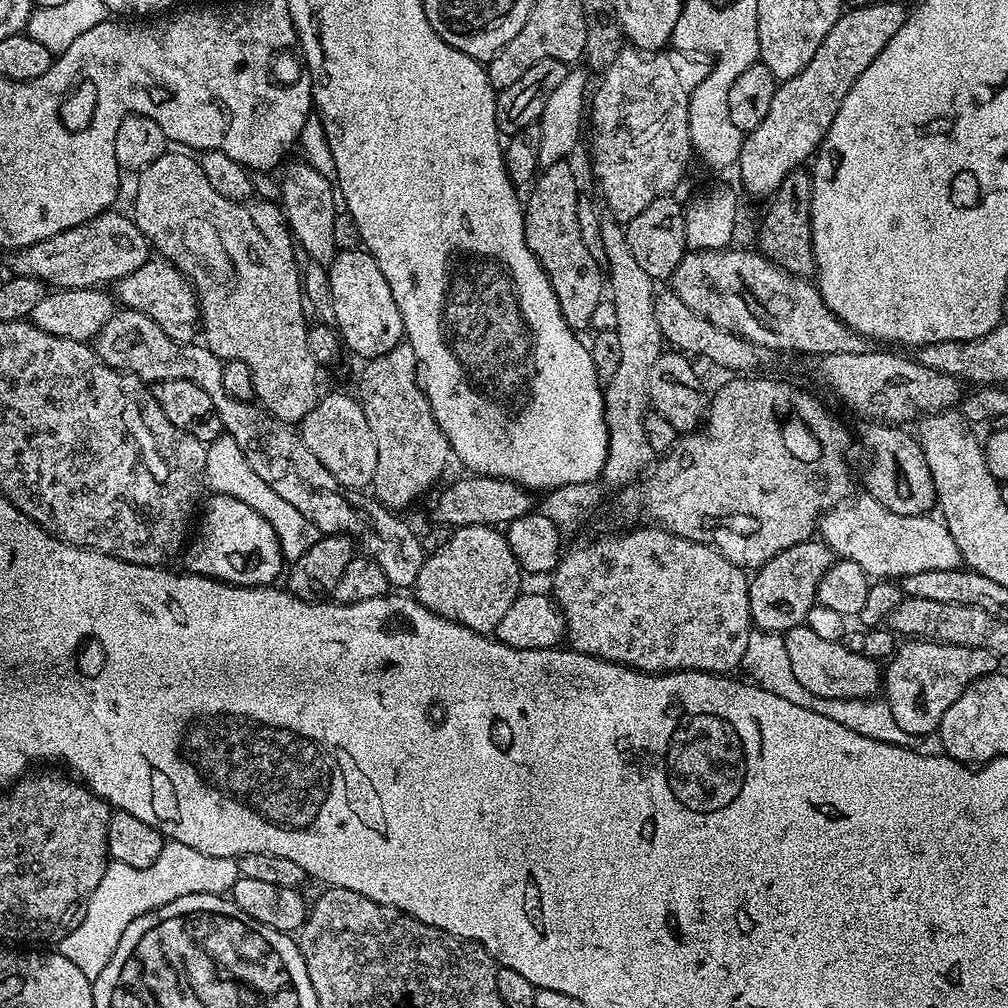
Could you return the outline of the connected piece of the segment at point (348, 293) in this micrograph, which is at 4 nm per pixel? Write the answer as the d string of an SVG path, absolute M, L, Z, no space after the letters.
M355 248L337 251L327 269L336 319L334 327L343 347L345 344L364 362L394 350L394 346L405 339L404 323L398 302L394 302L394 294L390 294L390 282L386 282L386 274L378 270L378 262L374 262L368 252Z

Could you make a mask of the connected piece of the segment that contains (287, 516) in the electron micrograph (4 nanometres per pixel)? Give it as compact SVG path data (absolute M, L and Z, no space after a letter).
M227 434L220 435L206 447L204 482L209 493L233 496L238 498L238 502L246 502L250 510L258 510L258 514L262 514L262 518L266 518L266 522L274 526L274 534L278 538L285 561L302 558L302 554L306 554L306 550L310 550L310 546L314 546L314 542L322 535L306 517L294 510L294 506L290 506L290 502L286 502L286 498L274 494L274 490L270 490L270 486L266 486L266 482L262 482L262 478L254 474L254 469L250 462L246 462L246 454L242 454L238 442L234 442L234 438Z

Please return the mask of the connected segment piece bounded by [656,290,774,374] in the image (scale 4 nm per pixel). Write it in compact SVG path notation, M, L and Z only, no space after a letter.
M671 290L661 291L656 297L656 313L658 314L658 330L662 330L665 341L673 349L679 350L689 357L705 356L713 360L720 368L729 368L732 374L752 374L755 368L768 364L774 359L770 348L763 348L743 340L733 332L725 332L723 328L715 328L708 320L703 320L682 298L678 298Z

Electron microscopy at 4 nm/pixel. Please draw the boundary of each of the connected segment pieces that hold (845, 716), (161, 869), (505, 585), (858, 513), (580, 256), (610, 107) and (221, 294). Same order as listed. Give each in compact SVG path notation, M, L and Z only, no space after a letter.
M749 631L746 654L742 658L740 668L745 672L743 675L762 690L770 690L770 694L778 694L778 698L786 698L786 702L794 702L794 706L806 706L826 718L834 718L834 722L846 726L846 730L854 730L878 742L890 742L894 746L915 749L921 747L921 737L912 736L906 728L898 726L894 713L890 710L887 700L883 698L851 700L850 698L822 698L818 694L810 694L810 690L806 690L806 686L802 686L798 678L794 678L794 670L790 666L790 654L786 654L784 637L781 633Z
M177 840L165 843L162 854L158 854L158 858L145 868L126 866L112 860L106 874L102 874L102 882L98 882L98 890L90 894L86 918L82 918L76 929L60 940L58 951L70 958L70 962L74 962L88 980L95 982L98 974L106 970L106 962L114 958L114 950L118 950L118 942L122 942L122 934L126 934L126 926L130 926L134 918L153 912L186 894L219 896L231 893L240 875L233 857L202 854L202 850L194 850L194 846L186 846Z
M466 526L455 529L450 542L446 542L442 550L425 555L422 570L418 570L414 599L426 606L426 610L450 622L458 622L475 632L492 634L495 633L498 622L506 618L506 610L514 606L521 594L520 576L522 577L520 563L514 558L514 550L510 550L507 535L499 527Z
M860 496L831 508L818 522L819 537L837 557L857 562L863 572L877 579L903 578L919 571L952 570L963 565L961 551L941 519L928 514L896 514L872 496Z
M568 160L543 169L531 185L528 200L524 204L524 237L526 246L538 258L548 276L550 286L558 298L558 306L573 330L588 328L591 315L606 296L606 276L602 264L590 256L582 242L582 230L578 224L578 208L582 199L576 185L576 172Z
M625 46L618 54L618 58L614 58L614 62L610 62L610 66L599 77L600 85L595 85L594 91L590 96L590 132L592 128L592 172L596 175L596 184L600 187L600 192L604 195L604 204L609 208L611 219L627 222L638 218L638 214L642 214L642 210L646 210L646 206L650 206L650 202L657 200L659 196L666 196L675 193L676 187L680 184L680 179L684 176L684 171L688 168L688 159L693 159L694 149L692 147L692 139L690 138L690 98L694 94L694 90L701 84L704 77L708 74L710 67L707 59L697 58L695 55L689 54L684 50L657 50L654 52L646 52L642 48L634 48Z
M184 150L165 152L141 170L135 180L134 219L138 230L142 230L149 245L155 251L157 248L160 251L157 253L170 261L195 289L200 301L203 343L222 361L237 360L250 366L255 399L272 415L285 422L303 420L318 399L318 365L314 354L310 354L310 346L306 346L310 320L304 317L306 301L300 287L301 265L296 263L294 237L281 205L268 200L253 199L244 203L222 198L222 194L216 193L210 182L206 182L199 159Z

